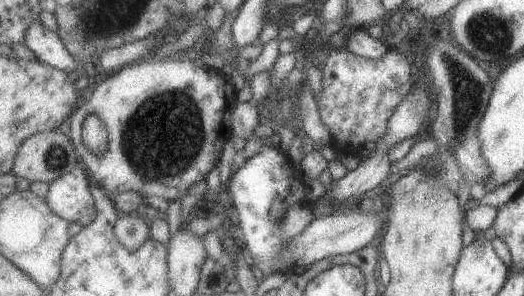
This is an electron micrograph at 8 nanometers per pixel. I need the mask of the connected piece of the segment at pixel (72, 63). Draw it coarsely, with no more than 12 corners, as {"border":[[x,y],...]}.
{"border":[[41,21],[25,43],[39,59],[74,73],[81,68],[60,34]]}

